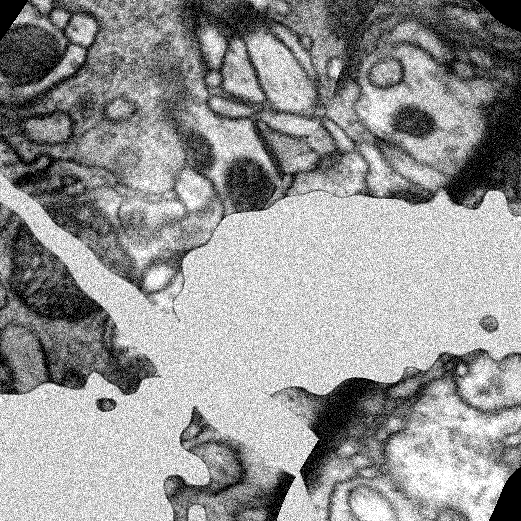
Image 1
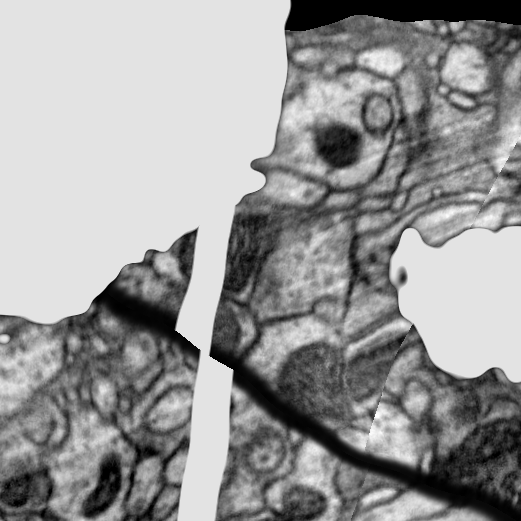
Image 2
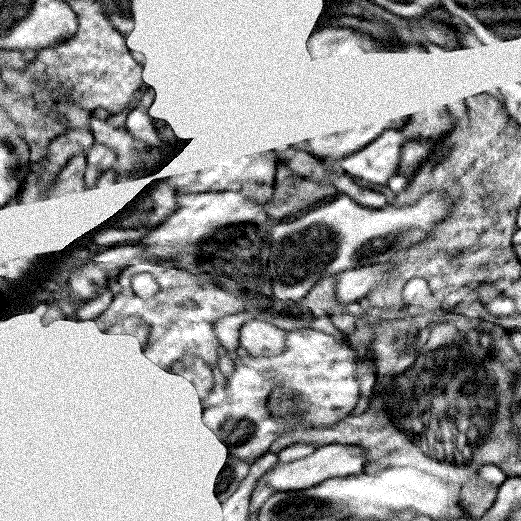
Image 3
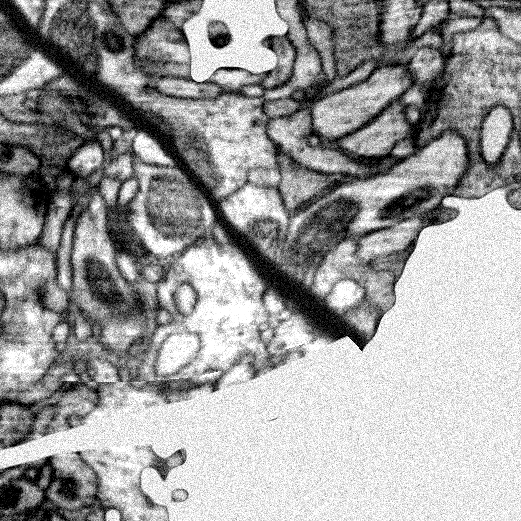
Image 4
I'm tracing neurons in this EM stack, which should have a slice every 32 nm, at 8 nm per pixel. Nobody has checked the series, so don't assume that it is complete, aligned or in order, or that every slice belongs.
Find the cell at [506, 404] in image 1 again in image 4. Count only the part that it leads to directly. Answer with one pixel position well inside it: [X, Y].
[16, 209]

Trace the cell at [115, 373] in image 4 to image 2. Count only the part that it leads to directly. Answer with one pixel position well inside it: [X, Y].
[105, 397]

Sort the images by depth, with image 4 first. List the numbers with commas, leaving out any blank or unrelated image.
4, 2, 3, 1

